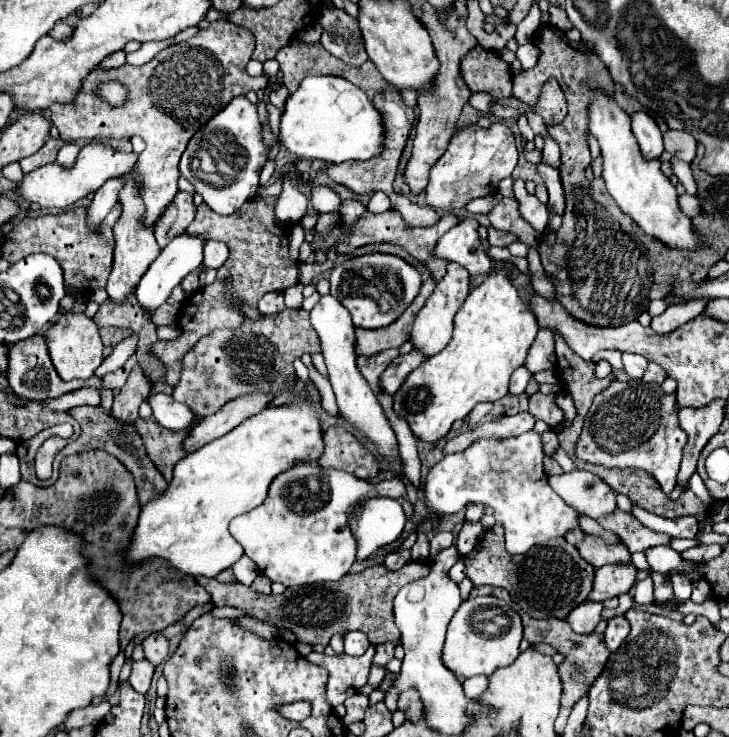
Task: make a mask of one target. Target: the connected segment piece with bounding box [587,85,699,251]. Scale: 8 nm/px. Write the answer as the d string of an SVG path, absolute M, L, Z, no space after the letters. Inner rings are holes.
M589 87L591 101L587 105L589 133L599 141L603 157L603 179L609 195L615 199L619 209L629 215L647 235L663 241L669 247L695 251L699 237L691 227L691 219L677 205L677 191L671 181L663 175L659 159L645 159L639 151L635 135L631 131L631 115L625 113L613 97L601 87Z

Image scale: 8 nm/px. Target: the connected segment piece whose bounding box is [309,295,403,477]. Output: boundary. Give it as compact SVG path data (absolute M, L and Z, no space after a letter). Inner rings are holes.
M323 295L319 303L311 309L309 313L311 325L317 331L321 339L321 349L323 357L329 369L329 381L333 385L335 397L337 397L337 407L339 415L349 421L359 435L363 435L367 441L371 441L377 449L377 455L389 463L389 471L393 471L395 477L403 477L403 461L399 455L399 445L395 439L395 433L375 397L375 393L367 387L367 381L359 375L359 369L355 365L355 327L351 323L351 315L347 315L347 309L333 297L333 295Z

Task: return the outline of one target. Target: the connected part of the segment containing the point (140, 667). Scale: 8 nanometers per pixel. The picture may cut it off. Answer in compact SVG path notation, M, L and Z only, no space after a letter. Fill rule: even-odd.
M145 659L135 661L135 663L133 663L133 669L131 669L129 685L131 685L137 693L145 695L145 693L149 691L149 685L151 685L153 671L155 671L155 667L153 667L149 661L145 661Z

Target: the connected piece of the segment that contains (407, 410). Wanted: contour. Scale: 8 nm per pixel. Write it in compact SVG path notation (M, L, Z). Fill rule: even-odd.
M505 271L493 273L491 277L487 277L487 281L483 281L467 295L465 303L457 311L453 321L453 337L447 347L437 355L425 359L417 369L409 373L409 377L393 397L393 411L409 423L409 429L417 439L425 443L443 439L449 433L453 421L465 419L477 403L497 401L507 395L509 377L517 367L523 365L537 331L539 325L535 323L535 315L531 315L529 307L519 299L519 293L515 291L515 287L511 287Z

